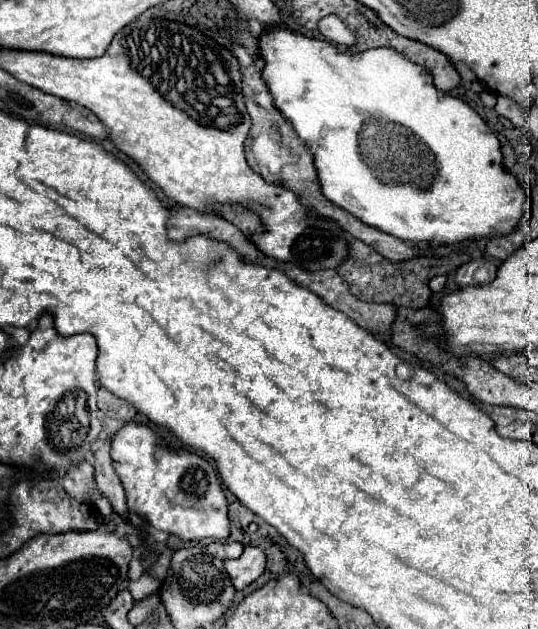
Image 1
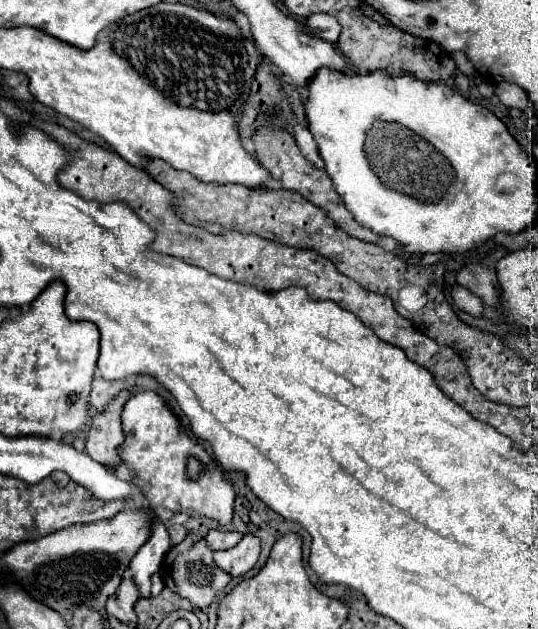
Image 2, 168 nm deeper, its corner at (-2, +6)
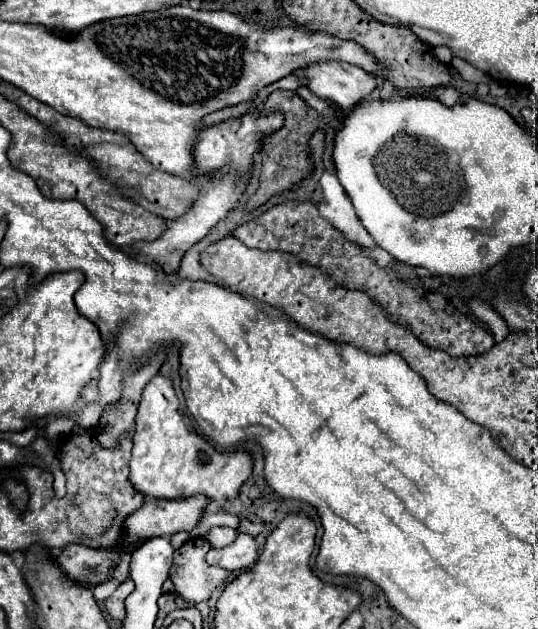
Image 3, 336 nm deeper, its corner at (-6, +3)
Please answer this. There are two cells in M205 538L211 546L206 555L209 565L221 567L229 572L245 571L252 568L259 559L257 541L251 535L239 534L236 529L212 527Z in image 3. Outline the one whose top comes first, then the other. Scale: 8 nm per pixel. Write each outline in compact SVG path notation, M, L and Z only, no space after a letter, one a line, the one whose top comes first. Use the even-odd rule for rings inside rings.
M217 526L212 527L205 538L208 540L208 543L210 543L211 548L221 548L227 547L233 543L238 535L239 532L236 529L225 526Z
M239 534L227 547L211 548L206 555L206 561L225 571L245 571L257 563L259 554L257 541L251 535Z

